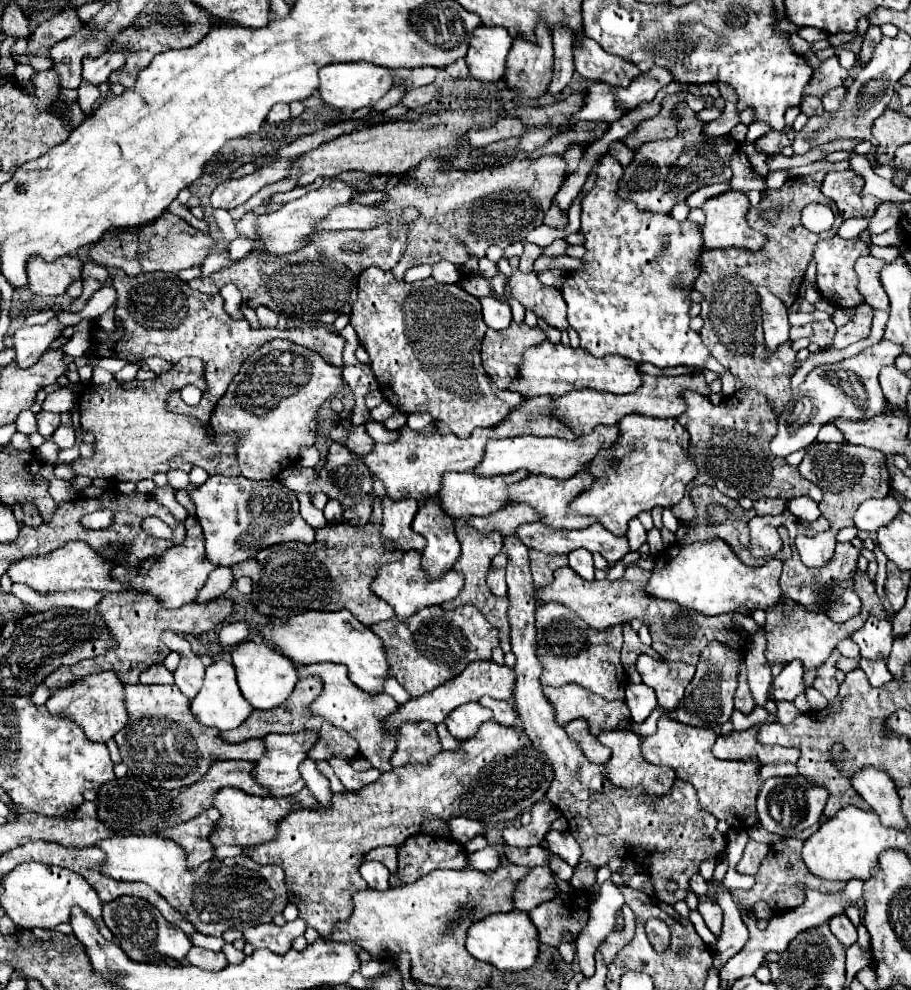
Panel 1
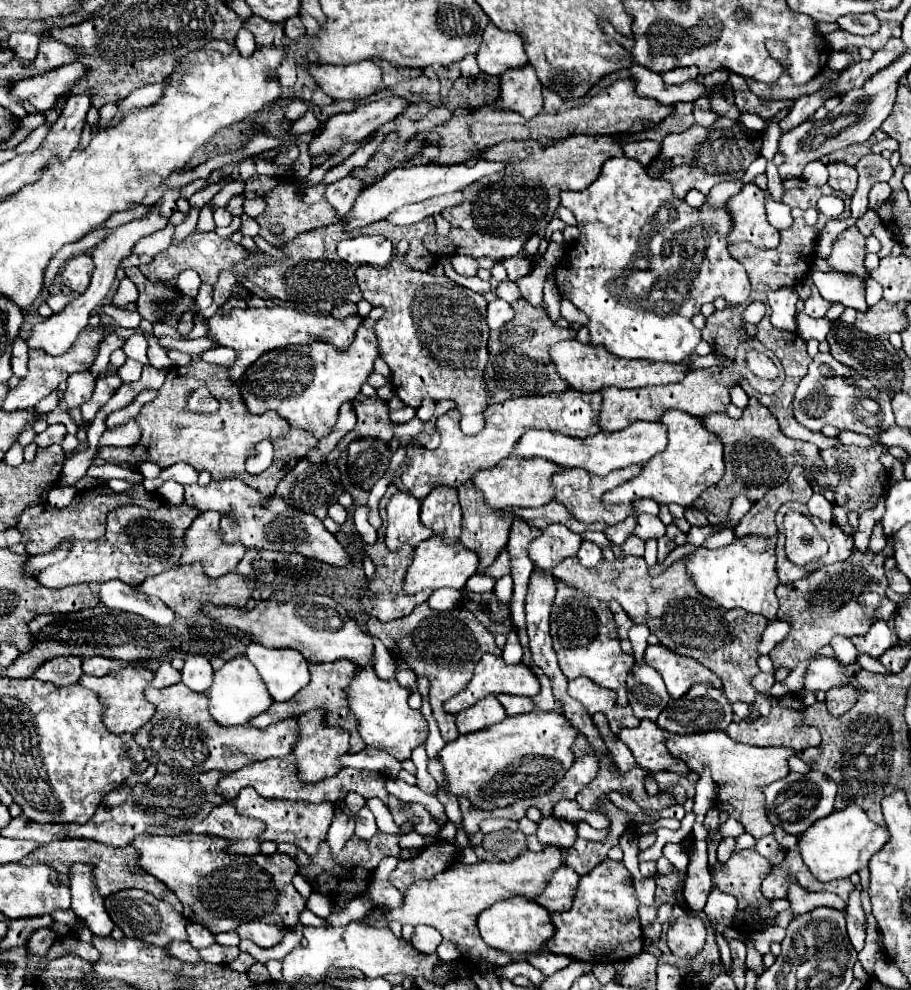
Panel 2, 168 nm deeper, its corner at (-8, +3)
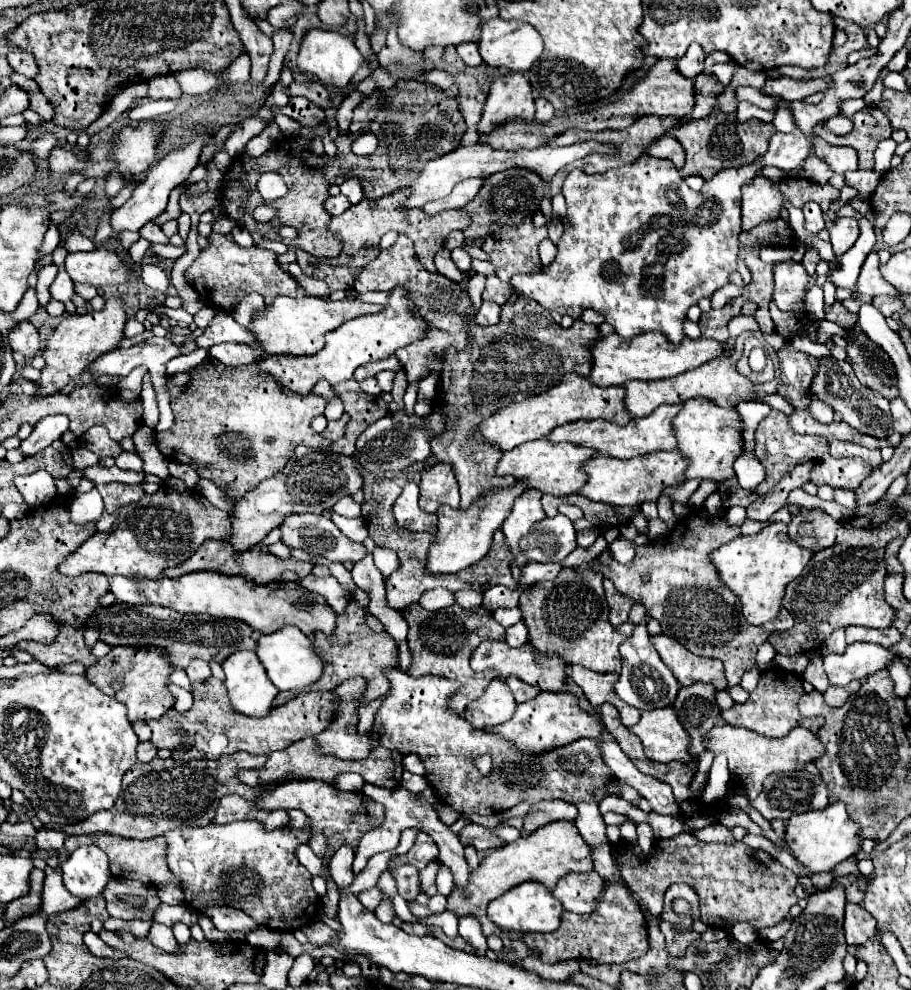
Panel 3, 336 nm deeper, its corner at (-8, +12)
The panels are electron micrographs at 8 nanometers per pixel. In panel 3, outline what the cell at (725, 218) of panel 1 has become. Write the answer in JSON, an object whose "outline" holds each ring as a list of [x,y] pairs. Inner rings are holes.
{"outline":[[[757,176],[751,186],[743,186],[743,230],[751,230],[761,222],[777,220],[781,212],[781,192],[777,184],[765,176]]]}

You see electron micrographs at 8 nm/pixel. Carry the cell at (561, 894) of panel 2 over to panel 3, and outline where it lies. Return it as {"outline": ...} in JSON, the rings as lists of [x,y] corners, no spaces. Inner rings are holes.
{"outline":[[[595,872],[567,874],[553,890],[553,896],[561,900],[563,908],[575,914],[591,914],[599,904],[605,880]]]}

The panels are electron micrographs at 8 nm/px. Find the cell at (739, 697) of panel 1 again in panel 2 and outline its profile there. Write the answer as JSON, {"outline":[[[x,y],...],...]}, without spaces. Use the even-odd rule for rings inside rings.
{"outline":[[[627,555],[625,559],[615,559],[615,561],[621,561],[621,573],[611,563],[607,563],[605,559],[597,569],[585,569],[575,557],[567,557],[563,563],[559,563],[553,569],[553,575],[557,579],[565,581],[567,585],[571,585],[571,587],[583,591],[585,595],[591,595],[603,603],[609,603],[611,599],[617,601],[625,609],[625,613],[633,619],[633,623],[645,623],[651,629],[651,633],[657,635],[661,645],[665,645],[667,649],[679,653],[679,655],[687,655],[687,657],[697,659],[701,665],[709,667],[715,675],[719,675],[723,679],[723,691],[731,703],[737,703],[737,701],[753,703],[757,691],[753,689],[751,679],[759,673],[759,665],[757,665],[759,651],[757,651],[757,647],[759,647],[761,635],[767,627],[767,619],[763,619],[759,615],[751,615],[743,609],[731,609],[731,611],[723,609],[717,603],[713,603],[711,599],[703,597],[693,587],[689,575],[685,573],[683,561],[675,561],[673,565],[669,565],[659,577],[649,575],[649,567],[647,567],[643,557]]]}

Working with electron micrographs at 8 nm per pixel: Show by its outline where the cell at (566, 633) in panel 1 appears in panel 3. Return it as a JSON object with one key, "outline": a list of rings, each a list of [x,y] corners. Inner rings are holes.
{"outline":[[[579,566],[579,568],[563,568],[559,576],[551,582],[545,582],[543,586],[535,584],[529,592],[521,592],[519,596],[519,608],[523,612],[521,620],[529,630],[529,642],[539,650],[547,654],[559,654],[567,664],[579,664],[593,672],[617,672],[621,670],[621,658],[617,646],[629,638],[633,630],[633,622],[627,620],[621,628],[613,628],[609,624],[609,606],[603,594],[603,574],[597,570],[591,570],[591,566]]]}

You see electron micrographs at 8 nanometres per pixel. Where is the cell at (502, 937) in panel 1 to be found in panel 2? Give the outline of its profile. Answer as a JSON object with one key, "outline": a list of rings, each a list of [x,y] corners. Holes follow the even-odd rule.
{"outline":[[[521,897],[499,901],[493,907],[485,909],[477,919],[477,927],[479,927],[481,939],[489,947],[499,949],[513,959],[527,957],[527,955],[539,951],[545,945],[545,941],[549,941],[553,937],[553,923],[549,919],[549,911],[539,907],[535,901],[527,901]]]}

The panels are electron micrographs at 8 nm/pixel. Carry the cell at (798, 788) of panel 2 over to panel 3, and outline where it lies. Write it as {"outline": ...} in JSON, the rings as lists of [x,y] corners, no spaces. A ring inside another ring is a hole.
{"outline":[[[807,770],[771,774],[763,784],[763,792],[753,802],[749,802],[749,806],[761,812],[763,818],[767,820],[775,820],[775,818],[789,820],[793,814],[803,814],[809,810],[823,810],[827,804],[829,804],[827,786],[823,784],[821,776],[811,776]]]}

